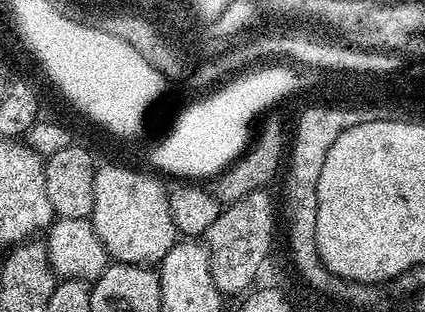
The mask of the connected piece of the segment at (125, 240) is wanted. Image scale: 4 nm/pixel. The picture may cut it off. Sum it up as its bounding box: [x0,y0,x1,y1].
[91,165,179,265]

